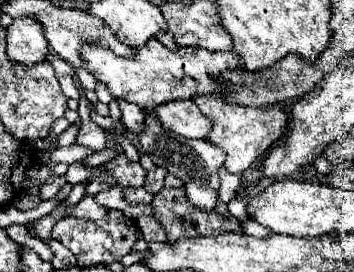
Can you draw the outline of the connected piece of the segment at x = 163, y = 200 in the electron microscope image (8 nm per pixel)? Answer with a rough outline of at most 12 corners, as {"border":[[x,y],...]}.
{"border":[[161,189],[153,217],[169,243],[243,231],[227,205],[201,213],[183,189]]}

